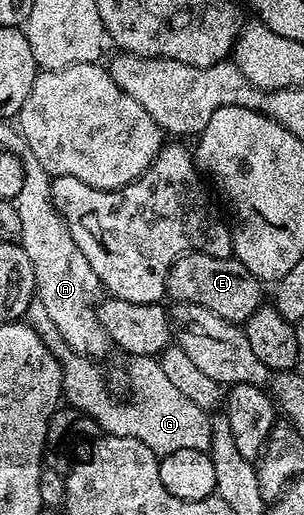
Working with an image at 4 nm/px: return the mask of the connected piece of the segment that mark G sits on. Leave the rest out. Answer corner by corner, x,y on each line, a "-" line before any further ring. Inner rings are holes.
38,300
31,303
25,315
26,321
41,336
63,368
63,398
68,407
81,410
98,424
103,434
129,436
141,440
157,455
169,452
181,452
181,448
194,450
211,449
211,419
208,411
202,410
193,400
185,397
169,381
165,372
161,372
158,357
131,358
127,366
127,386
131,389
128,402
114,402
107,386
103,383
103,374
92,359
83,354
74,354
67,349
63,337
57,332
53,320
45,312

